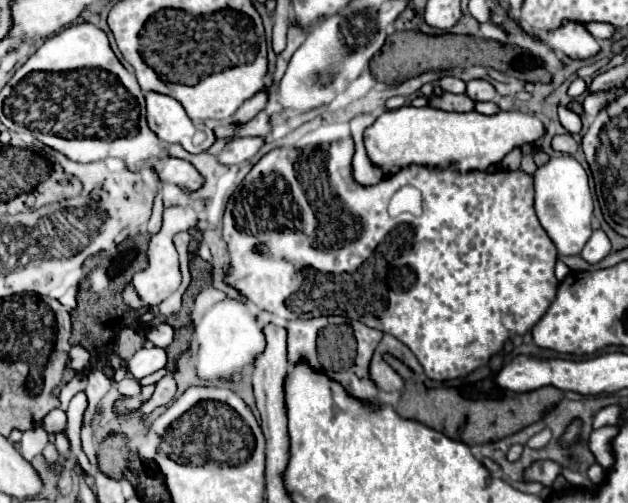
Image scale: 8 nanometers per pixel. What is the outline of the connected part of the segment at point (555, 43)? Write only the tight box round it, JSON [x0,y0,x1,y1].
[530,22,600,60]

